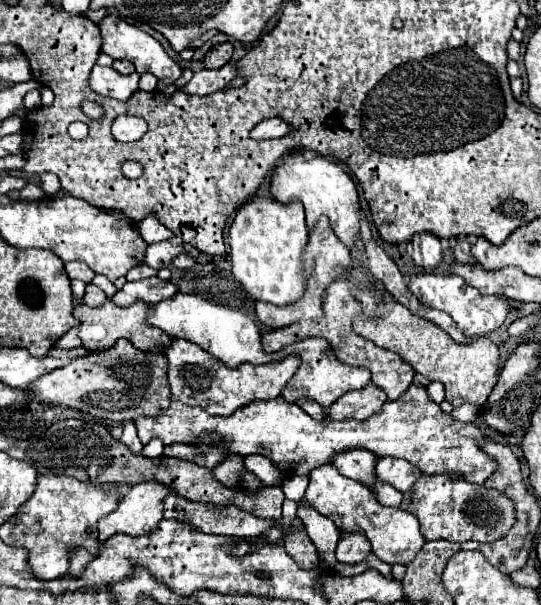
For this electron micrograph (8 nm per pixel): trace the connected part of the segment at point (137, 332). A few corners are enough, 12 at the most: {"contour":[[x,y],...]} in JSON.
{"contour":[[78,304],[76,328],[56,348],[90,352],[128,338],[138,350],[168,336],[144,322],[148,304]]}

